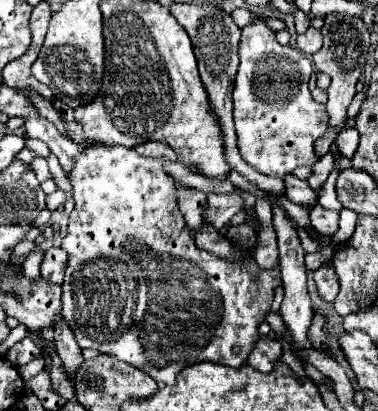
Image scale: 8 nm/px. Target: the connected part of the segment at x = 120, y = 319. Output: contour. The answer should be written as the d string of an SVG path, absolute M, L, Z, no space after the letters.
M122 146L88 148L76 156L72 186L76 206L70 212L68 234L62 240L62 248L68 252L66 280L62 284L62 314L66 310L64 318L72 326L80 348L92 348L134 364L150 372L158 384L176 384L176 374L182 368L206 360L240 368L248 354L248 364L258 372L272 370L282 346L270 336L258 338L258 324L272 306L280 272L260 270L244 250L248 268L230 264L194 246L180 252L176 232L190 232L190 228L178 210L174 182L162 170L162 160L144 158L134 148L128 150Z

